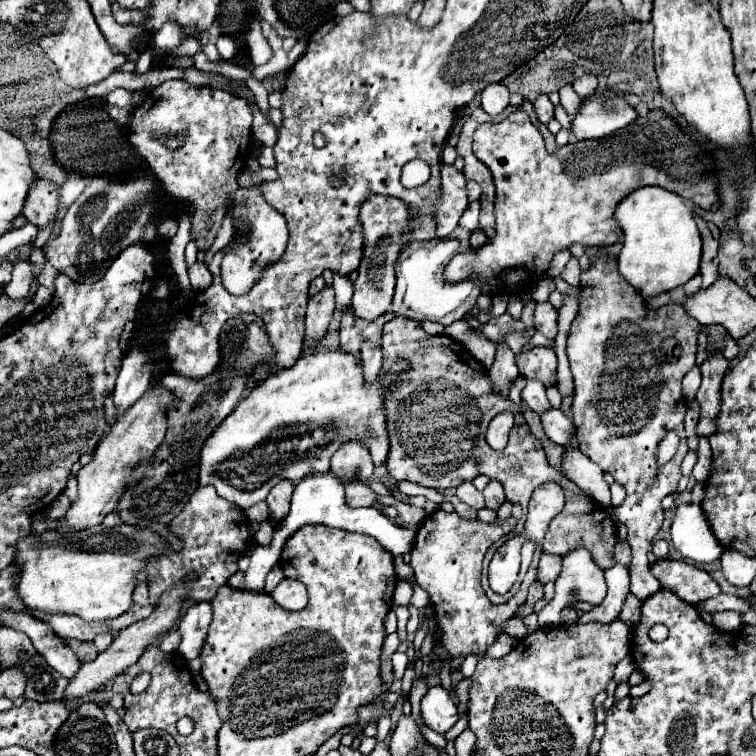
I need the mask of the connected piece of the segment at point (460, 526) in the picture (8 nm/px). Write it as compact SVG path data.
M443 509L435 511L433 515L429 515L423 525L417 529L417 539L415 539L415 545L413 545L413 551L411 551L411 567L415 571L415 581L419 587L423 587L429 597L431 597L431 603L435 605L435 619L439 623L439 629L437 629L437 639L443 643L445 651L449 653L449 657L453 657L453 665L461 665L461 659L457 657L463 657L467 653L477 653L477 655L483 655L485 647L489 643L493 643L497 639L497 627L505 621L505 619L511 619L515 615L515 609L517 605L525 603L525 595L513 595L507 603L503 605L493 605L481 586L481 572L483 555L485 551L497 541L501 539L503 535L507 535L515 525L515 519L509 517L505 521L491 521L491 523L483 523L479 519L475 521L469 521L469 519L463 519L459 517L457 513L447 513Z

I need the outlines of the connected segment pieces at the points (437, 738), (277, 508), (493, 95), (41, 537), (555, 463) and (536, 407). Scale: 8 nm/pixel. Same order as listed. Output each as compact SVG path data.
M421 723L421 735L423 735L431 745L435 745L435 747L445 749L445 745L447 745L445 737L443 737L443 735L439 735L439 733L435 733L435 731L431 731L425 723Z
M281 481L281 483L277 483L277 487L273 487L269 491L265 501L269 505L269 519L273 521L273 525L289 513L289 501L291 501L293 487L295 487L293 481Z
M503 83L487 85L487 87L481 91L481 107L483 107L487 113L497 115L497 113L501 113L507 105L509 105L509 89L507 89Z
M115 525L115 527L89 527L75 533L63 533L57 529L47 529L43 533L31 533L29 537L21 537L15 543L15 565L19 567L17 573L17 595L21 597L27 609L37 609L45 613L67 613L83 617L85 621L99 621L109 619L125 613L133 599L135 579L133 573L143 569L151 555L161 553L165 541L159 533L153 531L135 531L129 525Z
M541 440L546 453L548 462L551 466L555 467L562 473L562 461L564 448L560 445L556 445L549 440Z
M525 379L525 385L521 389L521 397L523 401L535 411L535 413L541 413L545 409L549 409L549 401L545 397L545 387L543 383L537 383L537 381L531 381L531 379Z

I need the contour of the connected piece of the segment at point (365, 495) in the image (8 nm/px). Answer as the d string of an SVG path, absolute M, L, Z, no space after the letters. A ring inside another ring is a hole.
M347 483L345 495L347 495L345 499L351 507L371 507L379 499L379 495L365 483Z

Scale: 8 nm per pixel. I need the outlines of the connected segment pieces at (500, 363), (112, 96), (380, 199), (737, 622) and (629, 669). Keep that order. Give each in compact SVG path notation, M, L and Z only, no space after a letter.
M503 343L497 345L497 353L495 353L495 361L493 365L487 369L487 375L491 379L491 385L493 385L493 391L497 395L503 395L507 397L513 383L517 381L519 377L519 371L517 371L517 363L515 363L515 355L513 351L509 351L509 347L505 347Z
M115 89L107 95L107 101L117 107L127 107L133 103L133 93L135 91L129 91L129 89Z
M371 195L361 205L359 221L363 227L365 243L363 243L363 259L357 269L359 275L355 279L355 293L353 293L351 309L357 317L373 321L379 315L387 313L391 307L393 289L395 289L395 263L403 247L409 243L409 235L411 235L407 231L407 225L411 221L411 207L399 197Z
M719 611L719 613L713 613L713 625L719 629L719 631L727 631L727 633L735 633L739 631L741 627L741 615L735 613L735 611Z
M627 655L617 667L615 667L615 681L617 683L623 683L623 681L627 681L629 679L629 675L633 673L635 669L633 669L633 661L631 661L631 655Z

